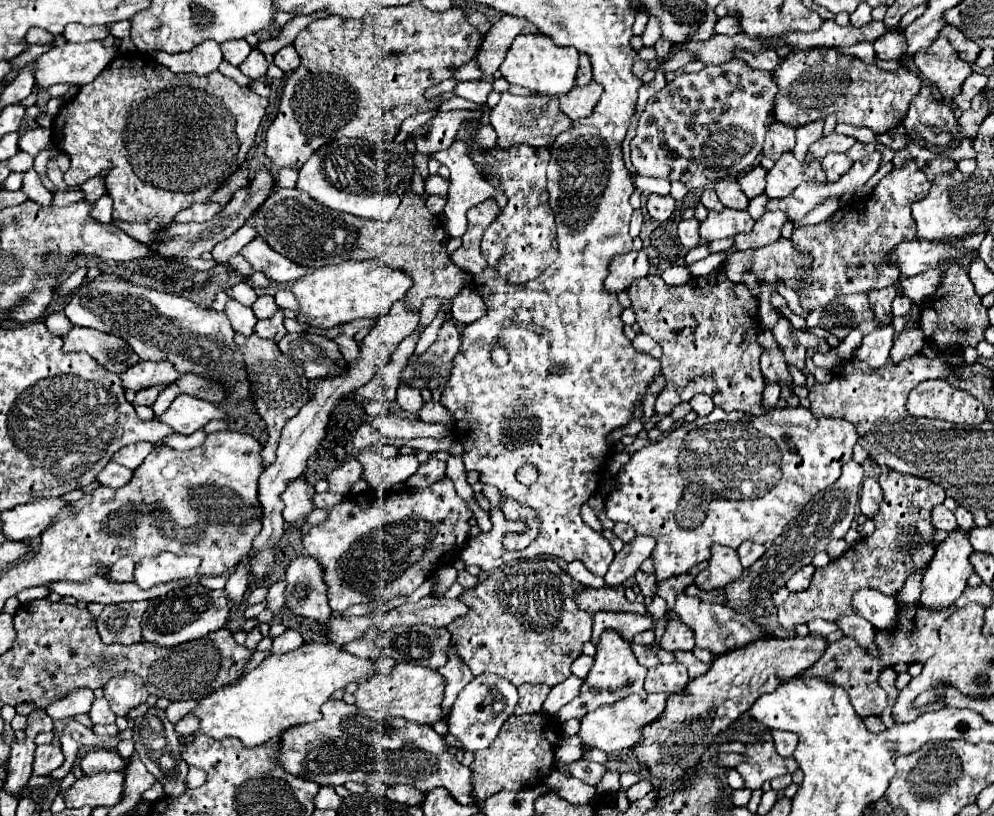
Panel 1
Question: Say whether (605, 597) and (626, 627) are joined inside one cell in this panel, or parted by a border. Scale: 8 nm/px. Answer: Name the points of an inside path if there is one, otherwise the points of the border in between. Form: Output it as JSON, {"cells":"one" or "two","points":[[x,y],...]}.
{"cells":"two","points":[[593,614],[599,612],[624,612],[635,613],[636,615],[643,616],[649,614]]}

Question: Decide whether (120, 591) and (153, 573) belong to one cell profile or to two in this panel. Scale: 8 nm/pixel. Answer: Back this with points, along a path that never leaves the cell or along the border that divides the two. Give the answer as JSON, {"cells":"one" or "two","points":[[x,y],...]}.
{"cells":"two","points":[[133,582],[137,583],[140,587],[142,587],[142,589],[151,589],[154,585],[167,583],[168,581],[183,580],[185,582]]}

